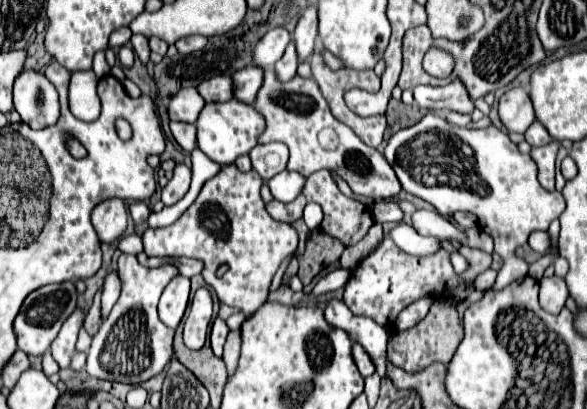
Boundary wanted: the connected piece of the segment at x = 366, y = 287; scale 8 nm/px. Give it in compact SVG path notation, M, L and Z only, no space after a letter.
M385 238L383 244L379 244L379 248L369 254L351 274L349 282L345 284L345 296L343 302L349 306L349 310L355 316L369 316L373 318L377 324L381 326L391 326L391 318L397 318L397 314L413 304L415 300L423 298L423 296L443 296L443 292L449 292L455 284L459 284L461 280L475 280L475 276L479 272L485 272L491 266L491 254L477 250L477 248L469 248L469 246L459 246L459 252L469 260L469 270L465 274L455 274L453 266L449 262L449 252L439 250L433 256L427 258L417 258L411 254L405 254L399 250L399 246L395 246L395 242L391 238Z

